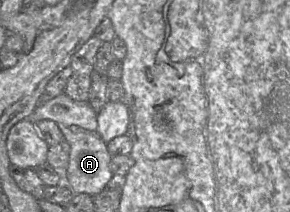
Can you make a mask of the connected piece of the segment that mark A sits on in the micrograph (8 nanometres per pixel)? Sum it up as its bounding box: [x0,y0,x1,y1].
[25,93,113,196]

